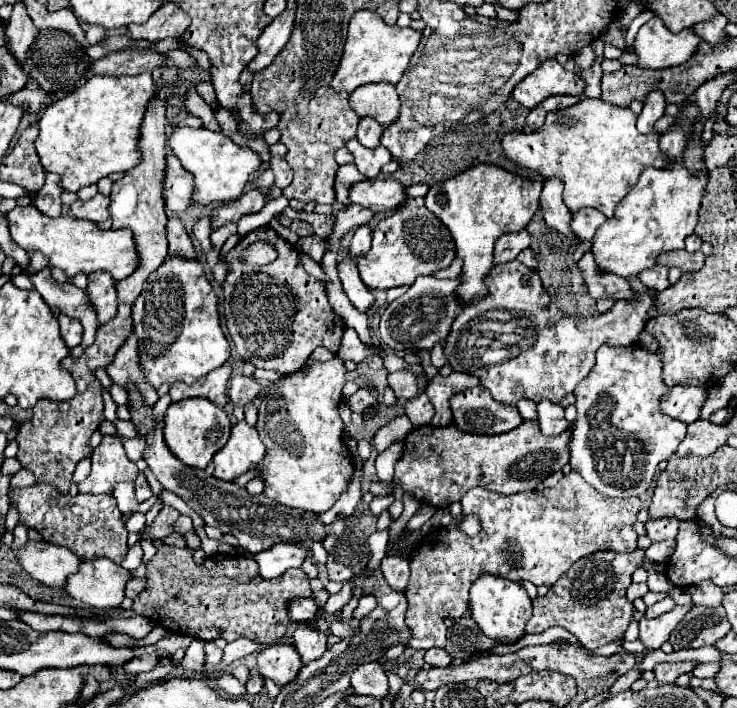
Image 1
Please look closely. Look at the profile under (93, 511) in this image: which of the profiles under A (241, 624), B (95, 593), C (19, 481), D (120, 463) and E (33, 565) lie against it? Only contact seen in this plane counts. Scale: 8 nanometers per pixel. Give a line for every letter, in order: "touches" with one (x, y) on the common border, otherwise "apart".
A: apart
B: touches (101, 557)
C: touches (23, 487)
D: touches (95, 494)
E: touches (62, 546)

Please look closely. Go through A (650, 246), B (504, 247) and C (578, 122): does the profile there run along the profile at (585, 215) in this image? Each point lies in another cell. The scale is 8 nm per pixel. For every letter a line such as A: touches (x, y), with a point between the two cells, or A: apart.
A: touches (597, 228)
B: apart
C: touches (593, 208)

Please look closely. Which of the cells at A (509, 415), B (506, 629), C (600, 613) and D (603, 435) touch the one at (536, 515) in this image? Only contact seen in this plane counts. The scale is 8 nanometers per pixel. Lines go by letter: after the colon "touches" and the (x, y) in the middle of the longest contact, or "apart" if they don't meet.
A: apart
B: touches (489, 574)
C: touches (590, 554)
D: touches (597, 490)

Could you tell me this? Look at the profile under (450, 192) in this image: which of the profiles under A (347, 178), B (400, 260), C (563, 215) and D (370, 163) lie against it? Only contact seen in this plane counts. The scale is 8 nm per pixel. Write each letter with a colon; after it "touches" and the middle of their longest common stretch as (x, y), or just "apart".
A: apart
B: touches (442, 223)
C: touches (540, 194)
D: apart

